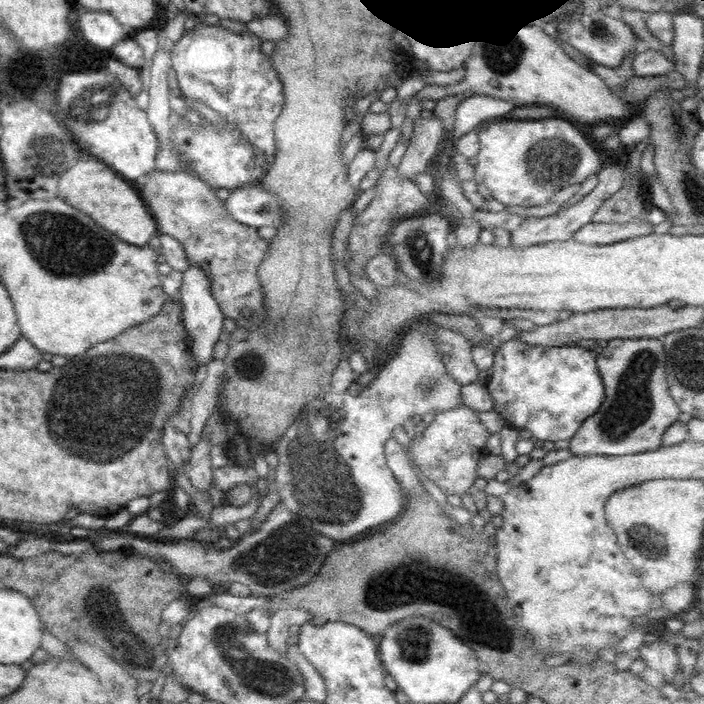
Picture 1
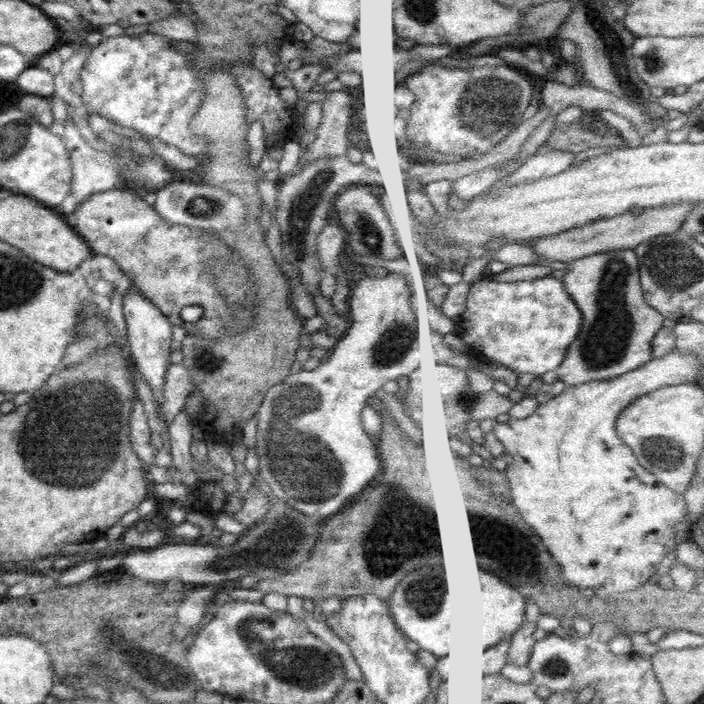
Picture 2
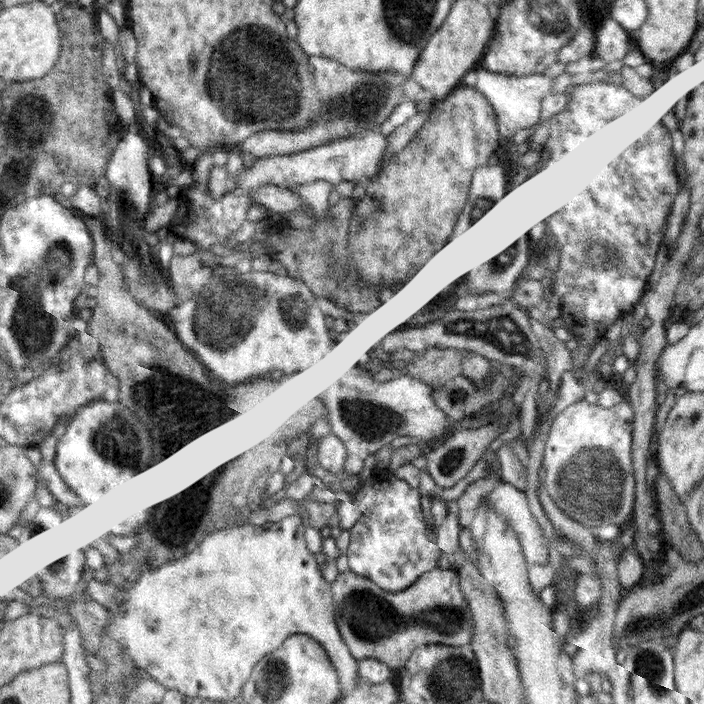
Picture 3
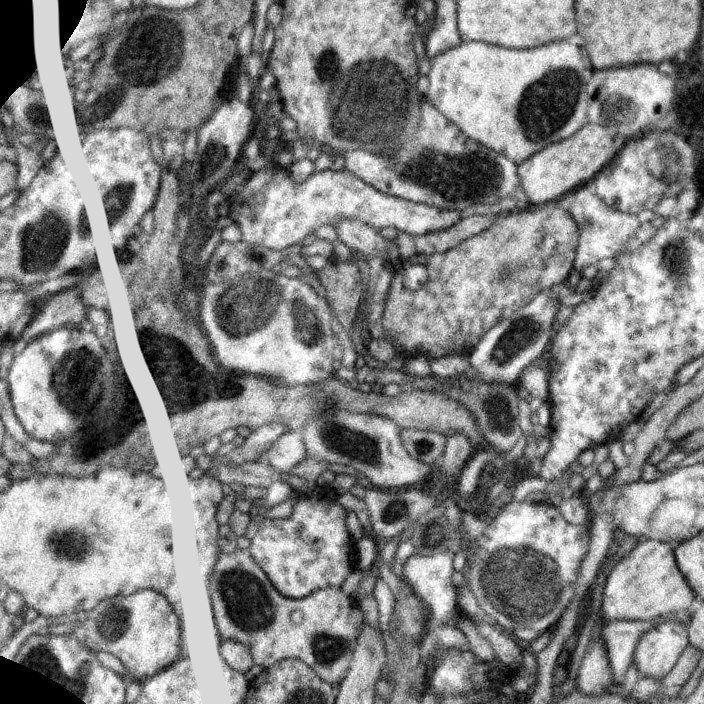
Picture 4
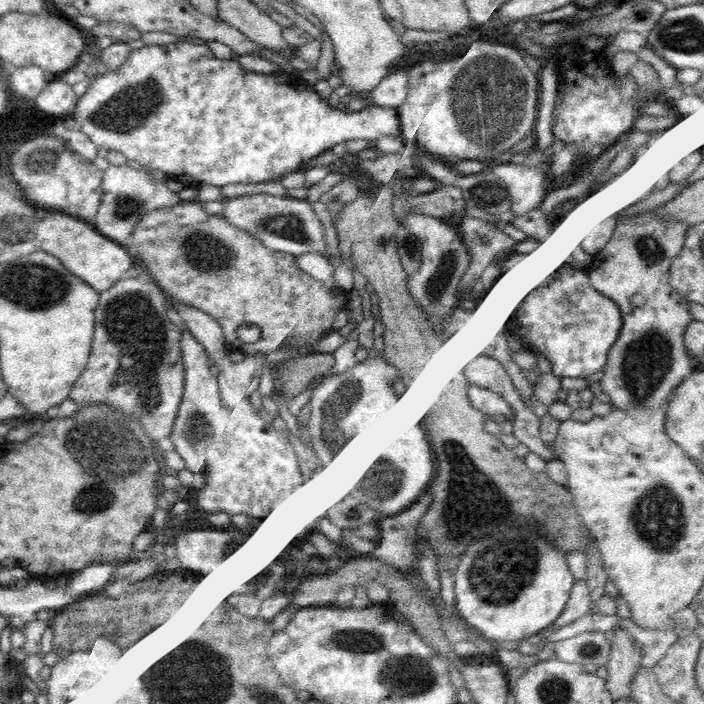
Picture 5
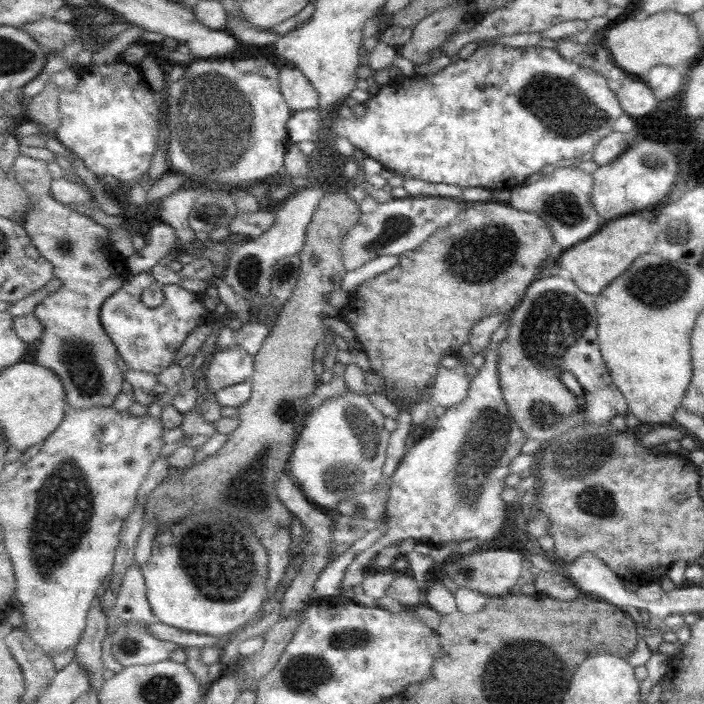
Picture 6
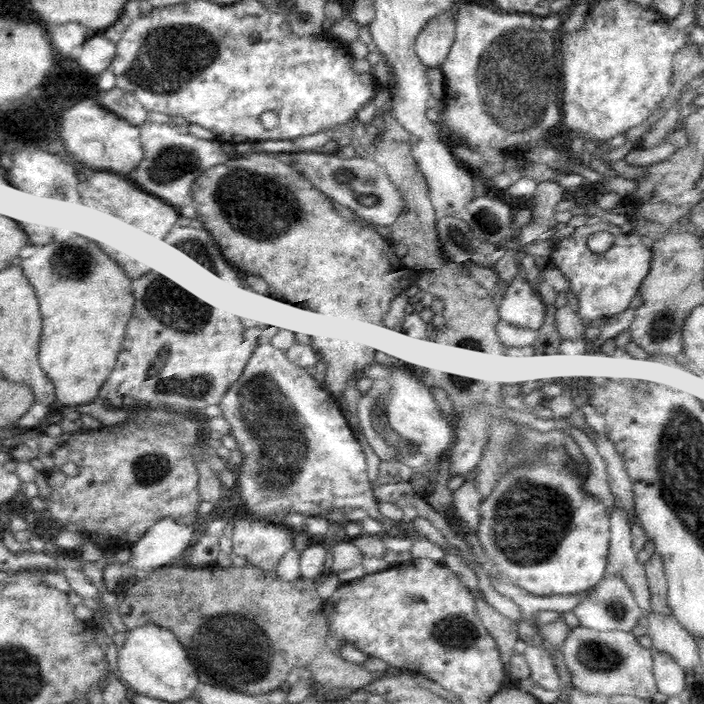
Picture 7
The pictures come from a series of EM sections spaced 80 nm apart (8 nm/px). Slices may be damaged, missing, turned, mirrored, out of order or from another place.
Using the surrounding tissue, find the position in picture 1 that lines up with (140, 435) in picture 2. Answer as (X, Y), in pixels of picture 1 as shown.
(168, 423)

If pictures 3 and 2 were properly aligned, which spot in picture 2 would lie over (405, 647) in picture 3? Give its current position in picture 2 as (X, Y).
(639, 310)

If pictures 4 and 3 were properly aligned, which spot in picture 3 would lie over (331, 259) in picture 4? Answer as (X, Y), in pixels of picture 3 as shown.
(282, 239)

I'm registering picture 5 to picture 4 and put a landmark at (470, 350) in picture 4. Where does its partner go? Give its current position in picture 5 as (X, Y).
(294, 255)

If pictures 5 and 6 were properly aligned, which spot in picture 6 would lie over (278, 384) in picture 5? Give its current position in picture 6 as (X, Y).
(419, 403)

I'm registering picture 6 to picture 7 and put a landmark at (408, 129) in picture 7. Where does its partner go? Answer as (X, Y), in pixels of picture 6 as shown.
(325, 175)

